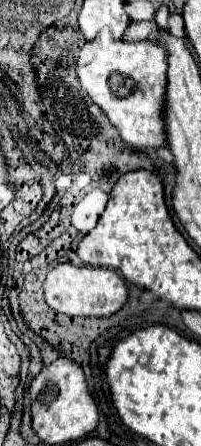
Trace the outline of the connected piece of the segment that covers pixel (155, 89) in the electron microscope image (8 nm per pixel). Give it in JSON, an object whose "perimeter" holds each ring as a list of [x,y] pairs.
{"perimeter":[[[100,31],[94,41],[84,43],[76,59],[76,75],[82,89],[90,99],[108,115],[110,123],[118,129],[122,141],[134,149],[156,149],[164,145],[164,123],[162,105],[166,91],[166,51],[156,45],[154,39],[144,39],[136,43],[122,43],[110,35],[110,31]]]}

